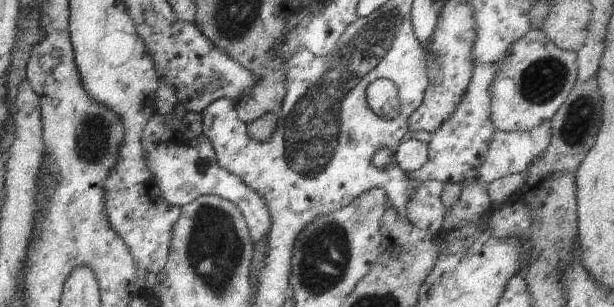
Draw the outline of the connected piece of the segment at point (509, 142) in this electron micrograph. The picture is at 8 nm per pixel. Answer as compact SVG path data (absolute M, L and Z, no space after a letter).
M545 121L540 127L535 127L530 131L508 133L497 130L491 141L486 161L480 168L479 178L486 184L490 184L507 175L526 173L529 165L549 148L551 141L552 121Z

